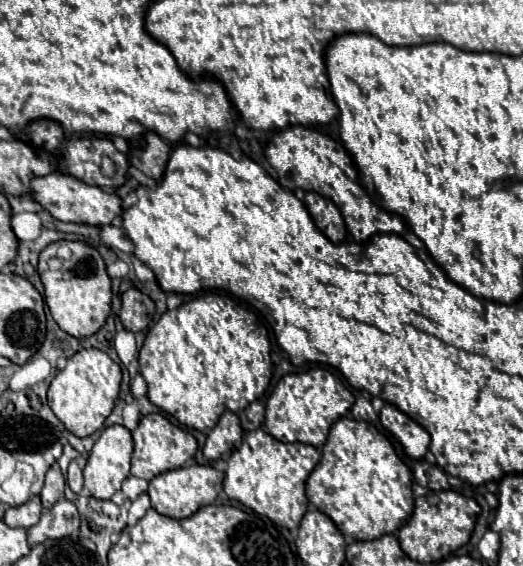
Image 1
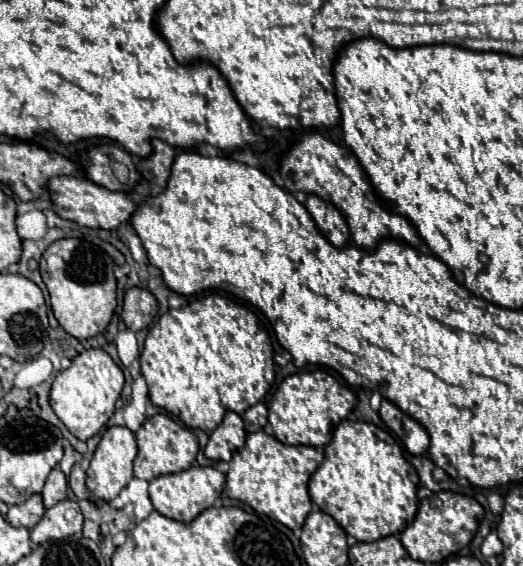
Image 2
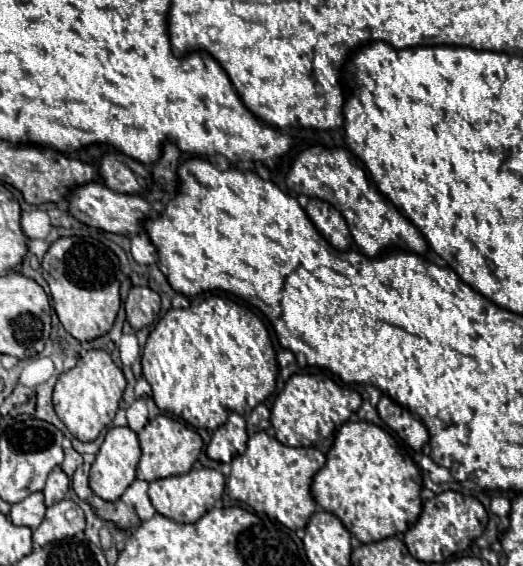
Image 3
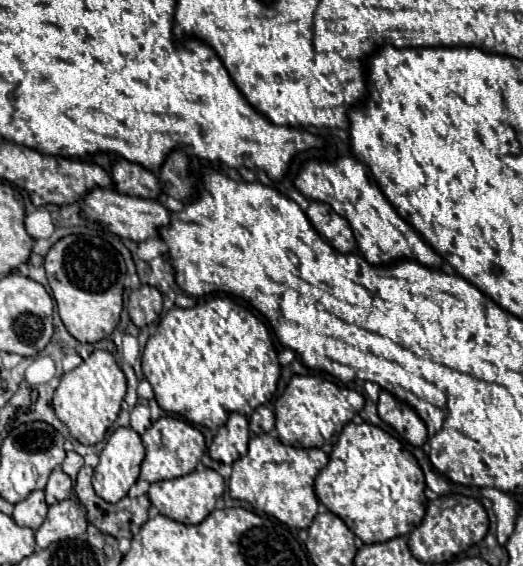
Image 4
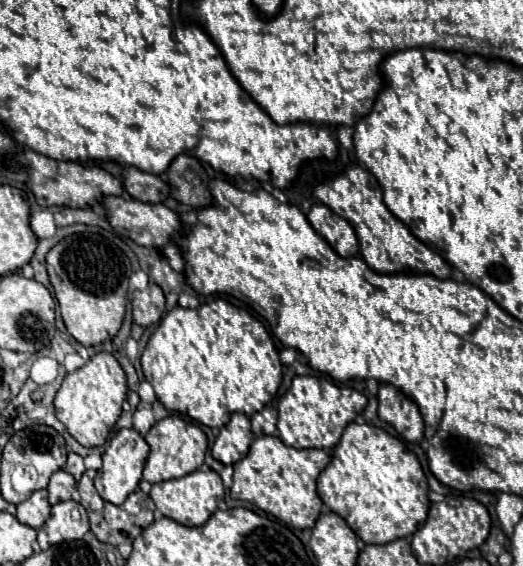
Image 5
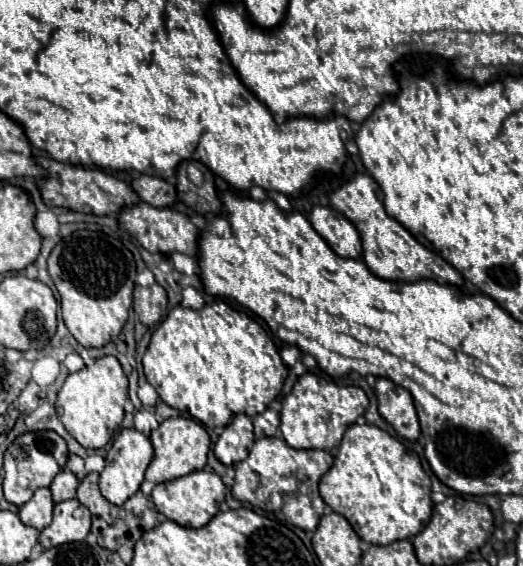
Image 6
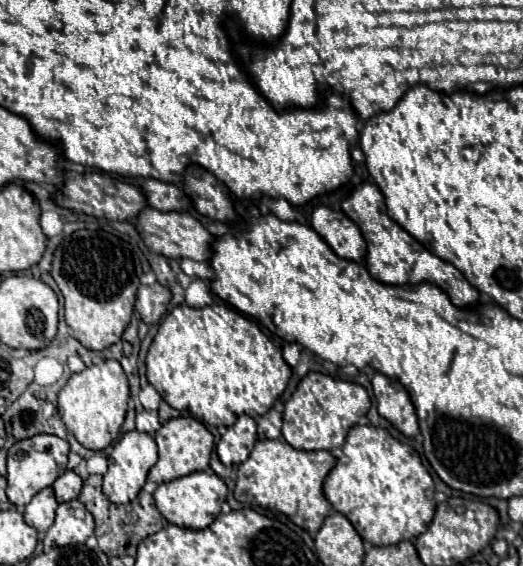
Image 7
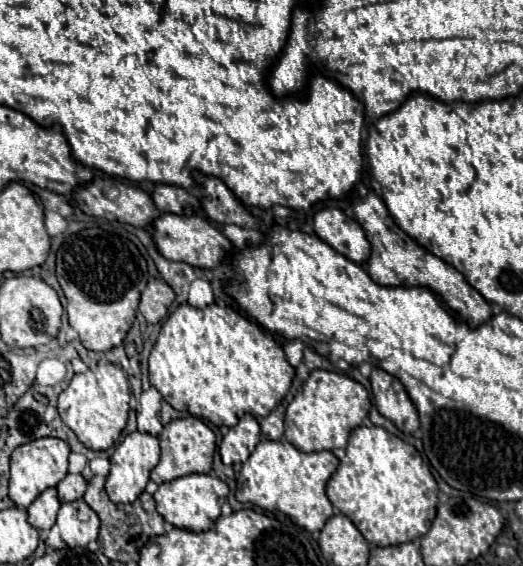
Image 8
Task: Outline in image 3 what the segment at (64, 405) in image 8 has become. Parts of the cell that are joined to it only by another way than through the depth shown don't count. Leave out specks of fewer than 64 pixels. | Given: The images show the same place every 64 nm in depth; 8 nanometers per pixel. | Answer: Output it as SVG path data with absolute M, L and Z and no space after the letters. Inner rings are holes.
M88 350L84 356L78 358L74 368L58 376L52 396L54 410L72 436L76 436L82 442L92 442L112 422L124 388L126 378L122 370L112 362L110 354L104 350Z

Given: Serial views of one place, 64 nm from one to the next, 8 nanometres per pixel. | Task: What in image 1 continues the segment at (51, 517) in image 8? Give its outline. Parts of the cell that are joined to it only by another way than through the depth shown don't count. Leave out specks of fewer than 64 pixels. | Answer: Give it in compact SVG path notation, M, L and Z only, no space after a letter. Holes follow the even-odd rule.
M40 496L30 498L26 504L22 506L14 506L14 508L6 508L4 514L4 522L10 528L30 528L40 520L42 514L42 504L40 504Z

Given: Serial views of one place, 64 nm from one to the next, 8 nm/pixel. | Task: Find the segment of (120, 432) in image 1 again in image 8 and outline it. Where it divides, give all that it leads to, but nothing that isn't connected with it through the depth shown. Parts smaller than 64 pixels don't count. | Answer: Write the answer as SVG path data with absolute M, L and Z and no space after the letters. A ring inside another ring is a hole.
M132 432L128 434L114 450L110 456L110 474L106 476L106 492L114 504L130 504L134 502L146 488L150 480L150 470L158 464L160 460L160 444L156 436L142 434L142 432Z

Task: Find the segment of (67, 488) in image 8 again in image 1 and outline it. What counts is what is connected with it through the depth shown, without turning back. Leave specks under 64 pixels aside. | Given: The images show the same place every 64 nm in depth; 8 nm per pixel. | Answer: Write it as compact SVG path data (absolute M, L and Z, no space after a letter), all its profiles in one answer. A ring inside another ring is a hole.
M54 464L48 474L46 474L46 482L44 482L44 488L40 492L40 498L42 498L42 506L44 508L52 508L54 502L58 502L62 496L64 496L64 476L58 468L58 464Z

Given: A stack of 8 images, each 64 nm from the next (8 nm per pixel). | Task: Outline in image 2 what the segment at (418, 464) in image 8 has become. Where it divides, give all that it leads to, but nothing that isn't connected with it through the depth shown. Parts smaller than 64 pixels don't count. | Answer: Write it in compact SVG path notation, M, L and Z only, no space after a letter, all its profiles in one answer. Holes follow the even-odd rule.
M344 420L336 426L330 448L324 450L324 462L308 482L310 500L358 542L374 542L402 532L418 510L416 488L418 474L402 456L396 440L386 430L362 420Z

